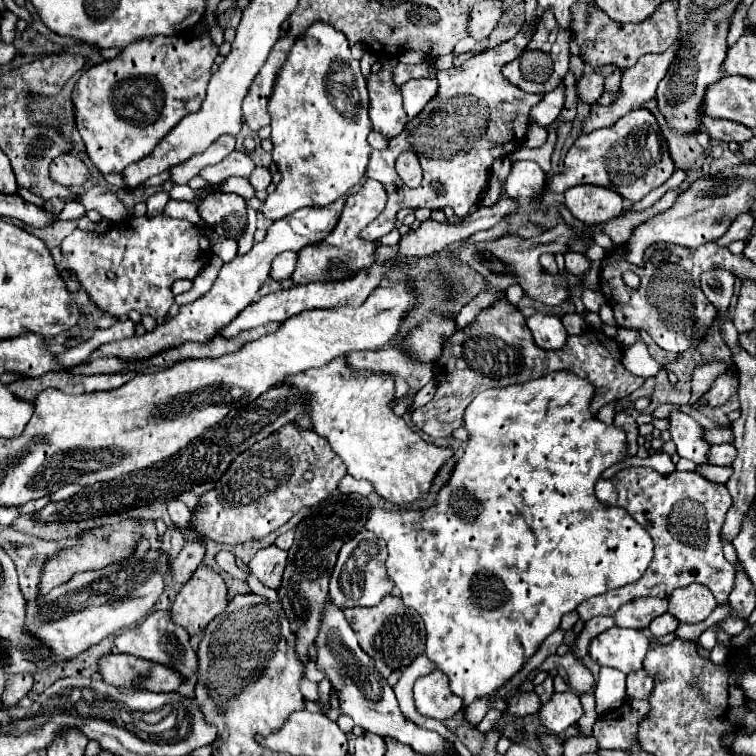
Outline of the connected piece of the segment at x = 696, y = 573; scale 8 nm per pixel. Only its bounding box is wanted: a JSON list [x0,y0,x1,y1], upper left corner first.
[578,467,736,621]

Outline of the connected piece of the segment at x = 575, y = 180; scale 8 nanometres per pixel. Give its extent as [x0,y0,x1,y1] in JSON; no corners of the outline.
[548,109,674,201]

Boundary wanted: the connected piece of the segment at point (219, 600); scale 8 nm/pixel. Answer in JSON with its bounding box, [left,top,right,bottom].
[170,565,228,635]

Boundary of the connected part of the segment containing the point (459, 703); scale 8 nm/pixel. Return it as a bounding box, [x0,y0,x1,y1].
[414,669,464,721]

